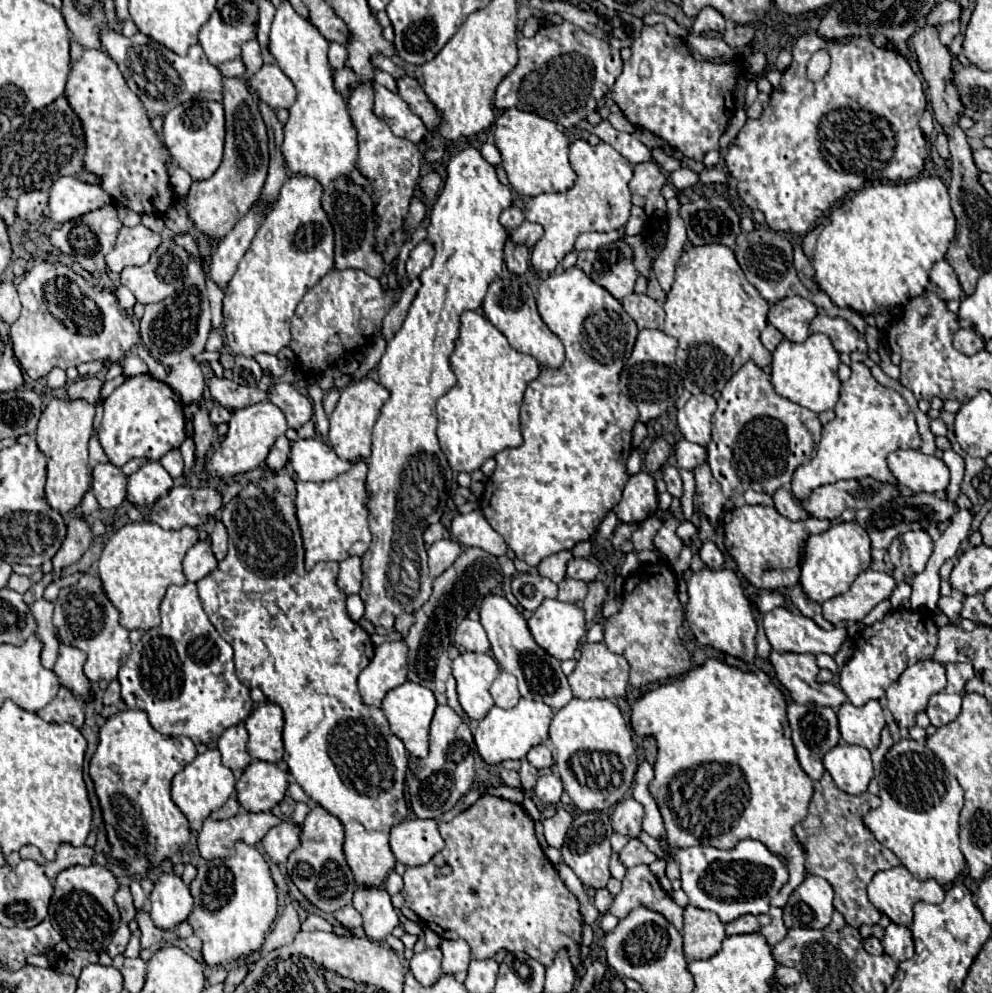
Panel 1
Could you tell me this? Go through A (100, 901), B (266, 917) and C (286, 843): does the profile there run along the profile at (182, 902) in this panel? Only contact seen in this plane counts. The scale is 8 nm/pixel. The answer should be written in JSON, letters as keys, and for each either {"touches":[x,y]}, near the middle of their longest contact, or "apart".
{"A":"apart","B":{"touches":[193,901]},"C":"apart"}

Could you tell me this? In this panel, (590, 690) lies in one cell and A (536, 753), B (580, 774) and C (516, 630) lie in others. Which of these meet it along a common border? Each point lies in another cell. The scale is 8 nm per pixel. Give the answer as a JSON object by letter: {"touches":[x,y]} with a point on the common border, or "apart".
{"A":"apart","B":{"touches":[594,698]},"C":{"touches":[569,686]}}

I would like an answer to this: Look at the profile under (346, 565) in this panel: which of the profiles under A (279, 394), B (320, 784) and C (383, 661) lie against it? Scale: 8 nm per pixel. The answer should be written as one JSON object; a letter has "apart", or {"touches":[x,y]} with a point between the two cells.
{"A":"apart","B":{"touches":[336,583]},"C":"apart"}

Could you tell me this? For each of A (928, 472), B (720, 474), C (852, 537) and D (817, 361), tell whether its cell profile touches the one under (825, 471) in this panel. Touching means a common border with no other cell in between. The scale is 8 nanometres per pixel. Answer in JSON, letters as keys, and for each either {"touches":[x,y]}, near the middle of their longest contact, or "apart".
{"A":{"touches":[894,451]},"B":{"touches":[811,458]},"C":"apart","D":{"touches":[838,397]}}

